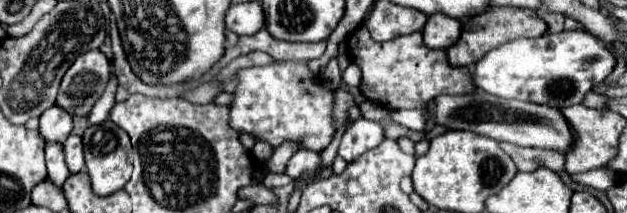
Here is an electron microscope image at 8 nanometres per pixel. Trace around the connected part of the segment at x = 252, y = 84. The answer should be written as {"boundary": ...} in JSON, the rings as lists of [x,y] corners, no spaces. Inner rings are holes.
{"boundary":[[[274,62],[270,66],[254,66],[238,72],[238,78],[240,78],[240,84],[236,88],[236,98],[230,110],[230,124],[234,130],[250,132],[260,140],[272,144],[274,148],[284,140],[300,140],[302,142],[300,148],[324,150],[332,142],[334,128],[332,128],[330,112],[332,112],[334,96],[324,88],[322,80],[318,80],[308,70],[306,62]]]}

